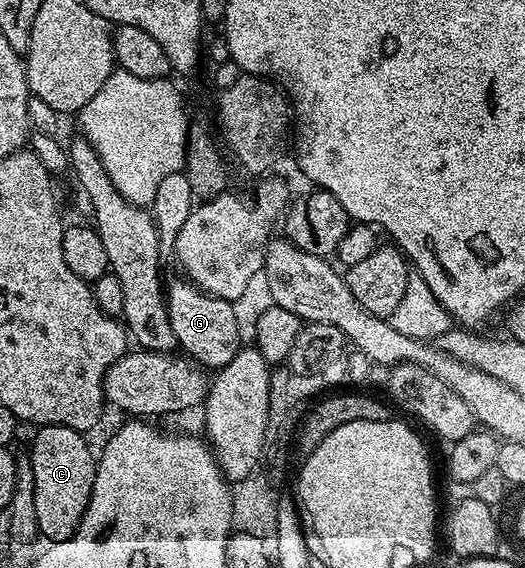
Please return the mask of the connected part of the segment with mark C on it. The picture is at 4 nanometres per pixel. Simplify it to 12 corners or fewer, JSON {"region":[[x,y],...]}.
{"region":[[38,427],[38,533],[59,543],[88,509],[96,455],[71,427]]}

